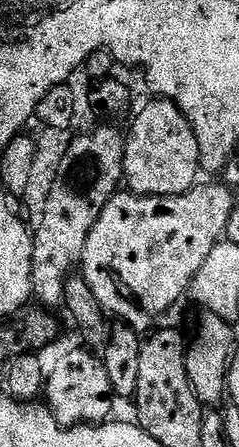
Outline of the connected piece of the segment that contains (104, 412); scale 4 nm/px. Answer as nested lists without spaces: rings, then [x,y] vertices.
[[[83,348],[65,353],[55,365],[50,365],[47,374],[45,404],[63,428],[102,424],[110,417],[107,415],[111,412],[113,393],[109,374],[105,371],[102,359],[94,351]]]

